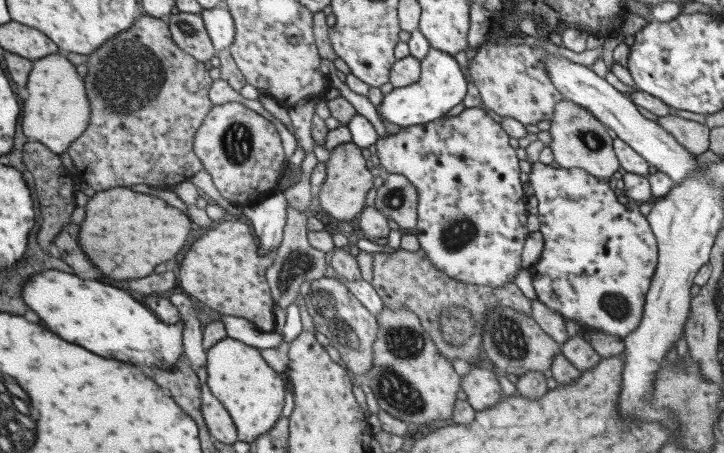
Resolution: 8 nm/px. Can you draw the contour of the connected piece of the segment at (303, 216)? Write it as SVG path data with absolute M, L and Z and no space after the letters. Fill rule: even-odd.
M287 205L286 221L282 228L282 239L276 248L275 259L267 267L265 272L266 283L275 305L285 310L286 306L293 303L295 296L299 293L299 286L302 282L311 282L323 277L327 265L327 255L308 243L306 234L308 230L304 227L306 220L312 213L299 213Z

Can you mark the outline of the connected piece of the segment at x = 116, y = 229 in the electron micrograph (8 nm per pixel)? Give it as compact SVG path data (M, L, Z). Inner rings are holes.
M115 186L96 191L89 197L85 208L85 220L79 228L79 246L91 260L95 260L95 272L118 283L125 280L143 278L153 268L181 250L190 220L173 206L152 195L131 191L126 187Z

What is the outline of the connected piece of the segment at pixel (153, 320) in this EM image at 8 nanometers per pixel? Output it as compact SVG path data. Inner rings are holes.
M41 270L23 286L25 304L41 318L41 322L55 332L59 338L79 344L101 358L113 358L121 362L131 362L137 366L173 368L182 356L182 323L165 324L160 321L138 298L133 299L127 290L119 285L109 285L95 279L82 279L77 274L67 274L58 270Z

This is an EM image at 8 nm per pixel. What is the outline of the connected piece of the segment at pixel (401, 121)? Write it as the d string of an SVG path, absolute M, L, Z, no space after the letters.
M430 48L427 56L420 61L420 75L413 84L401 89L393 87L389 93L384 94L382 101L376 107L379 116L397 127L427 124L442 117L455 104L461 102L463 96L465 96L465 90L467 90L465 78L454 58L439 51Z

